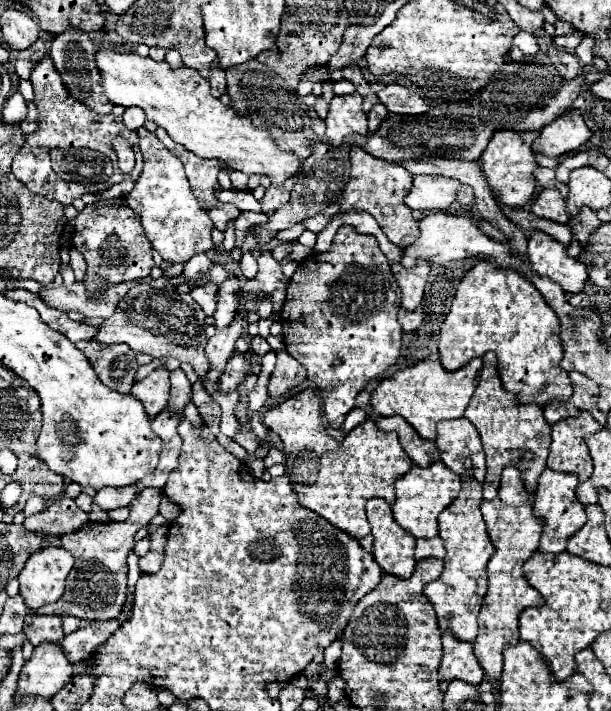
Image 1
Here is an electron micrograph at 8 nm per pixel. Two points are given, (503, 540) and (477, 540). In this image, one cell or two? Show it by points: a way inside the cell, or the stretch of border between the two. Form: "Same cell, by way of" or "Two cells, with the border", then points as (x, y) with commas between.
Two cells, with the border (477, 620), (487, 592), (487, 565), (495, 552), (494, 545), (486, 530), (486, 523), (484, 522), (480, 506)

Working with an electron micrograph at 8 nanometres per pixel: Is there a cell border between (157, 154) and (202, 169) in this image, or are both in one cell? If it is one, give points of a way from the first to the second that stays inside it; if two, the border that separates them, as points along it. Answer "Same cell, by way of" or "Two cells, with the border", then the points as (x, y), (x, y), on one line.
Two cells, with the border (154, 132), (158, 140), (183, 164), (186, 178), (188, 178), (193, 193), (196, 195), (201, 207), (208, 211)

